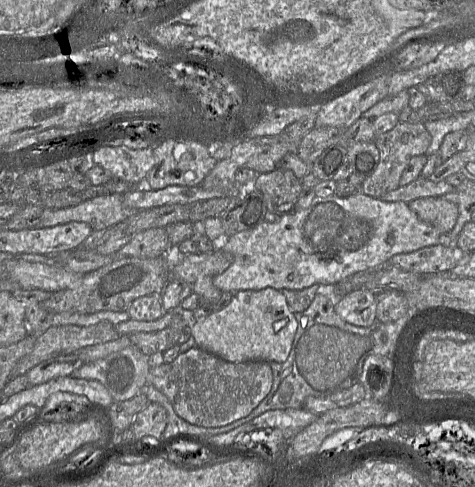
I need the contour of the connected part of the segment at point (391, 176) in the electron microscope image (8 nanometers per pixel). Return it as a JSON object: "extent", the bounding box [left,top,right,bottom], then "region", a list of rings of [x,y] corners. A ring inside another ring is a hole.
{"extent":[363,122,432,198],"region":[[[398,122],[390,131],[378,135],[374,141],[379,153],[380,160],[374,173],[363,181],[363,193],[372,198],[380,198],[384,194],[400,187],[400,179],[404,169],[414,156],[425,155],[432,137],[424,123]]]}

